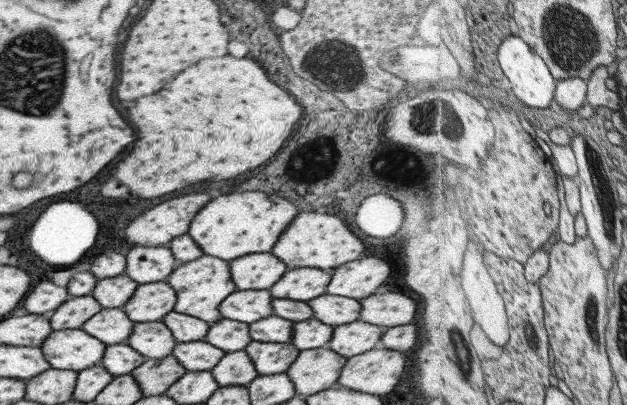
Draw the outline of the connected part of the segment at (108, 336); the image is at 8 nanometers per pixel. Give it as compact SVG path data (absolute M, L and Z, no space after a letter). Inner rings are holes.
M111 308L111 310L101 310L93 318L83 322L81 330L101 340L103 344L113 345L123 343L128 339L133 323L132 320L127 320L127 315L123 314L123 310Z

